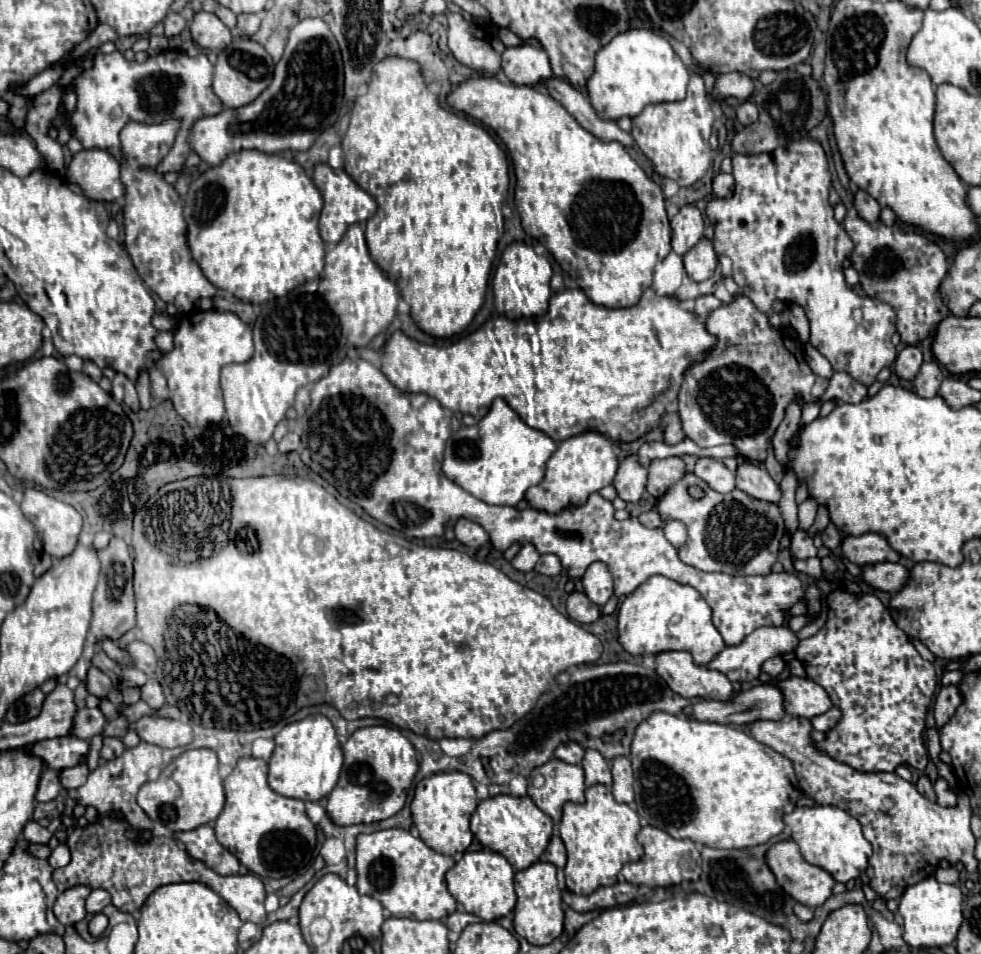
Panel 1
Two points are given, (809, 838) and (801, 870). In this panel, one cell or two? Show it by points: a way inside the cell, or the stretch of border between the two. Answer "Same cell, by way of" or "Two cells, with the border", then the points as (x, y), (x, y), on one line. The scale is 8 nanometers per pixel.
Two cells, with the border (791, 838), (798, 844), (802, 857), (810, 865), (815, 865), (824, 869), (824, 871), (828, 871), (837, 885)

